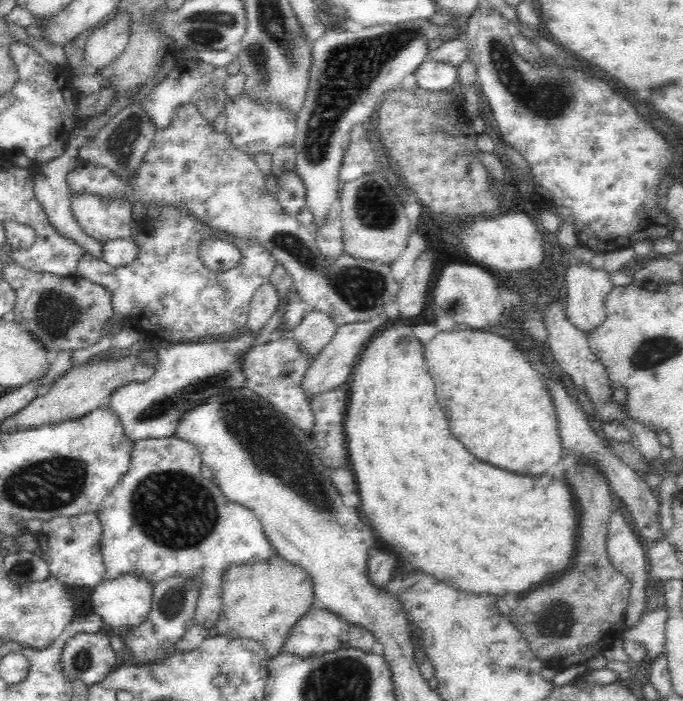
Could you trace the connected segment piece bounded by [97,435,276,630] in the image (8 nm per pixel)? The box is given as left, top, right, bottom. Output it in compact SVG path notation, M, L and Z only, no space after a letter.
M176 435L168 438L150 438L140 440L138 450L144 454L156 452L160 456L168 456L172 460L184 458L184 468L128 468L126 474L108 492L104 502L100 504L99 518L105 526L102 535L102 553L106 564L106 576L111 579L120 573L136 571L142 577L150 579L152 584L164 577L180 573L180 575L198 575L204 583L197 602L195 620L199 626L209 630L219 613L219 584L223 570L230 564L246 562L246 560L266 560L276 552L264 535L262 524L246 506L231 502L224 497L213 479L204 480L200 475L202 459L200 453L189 442Z

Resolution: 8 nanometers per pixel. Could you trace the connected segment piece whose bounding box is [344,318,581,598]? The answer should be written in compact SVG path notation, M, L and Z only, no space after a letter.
M400 318L391 321L383 327L362 350L358 363L354 366L350 377L350 400L344 422L344 433L346 433L346 448L350 457L350 469L356 477L359 496L361 497L360 512L366 515L366 520L371 522L373 530L377 533L379 540L390 544L392 551L398 553L404 561L409 562L416 573L426 573L439 581L448 583L462 592L470 594L490 594L499 597L504 594L520 594L528 592L532 588L538 588L546 582L552 582L554 576L564 574L572 569L577 558L576 544L581 532L581 512L579 504L573 494L570 483L562 478L554 478L546 473L530 475L530 473L517 473L500 468L475 457L468 449L450 434L448 418L442 412L442 407L437 404L435 397L435 384L430 380L425 358L423 355L423 344L414 335L414 326L402 324Z

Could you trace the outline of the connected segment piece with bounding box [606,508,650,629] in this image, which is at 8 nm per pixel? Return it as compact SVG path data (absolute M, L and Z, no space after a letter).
M614 508L608 526L609 532L606 540L606 549L609 553L610 561L613 566L620 572L624 573L631 582L631 595L629 598L628 606L625 610L624 623L626 629L635 628L640 620L642 614L646 612L646 586L648 586L649 579L649 558L647 556L647 547L644 543L638 540L636 530L630 528L630 524L626 522L624 514L620 512L620 508Z

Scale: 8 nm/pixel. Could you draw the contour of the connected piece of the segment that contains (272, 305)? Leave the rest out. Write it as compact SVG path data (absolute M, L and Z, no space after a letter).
M268 280L260 285L252 297L247 324L248 329L260 329L276 311L281 302L278 288Z

